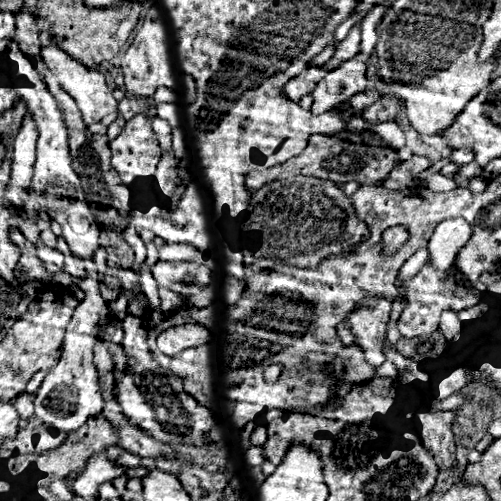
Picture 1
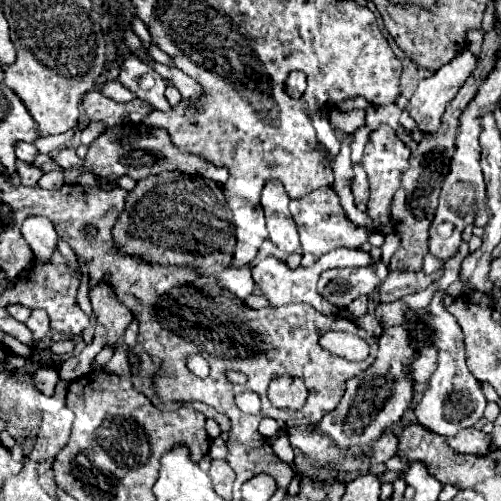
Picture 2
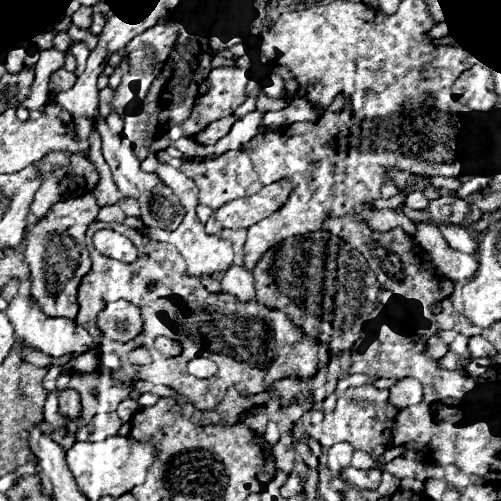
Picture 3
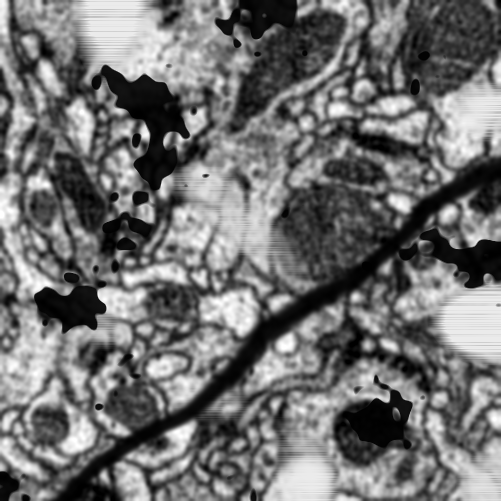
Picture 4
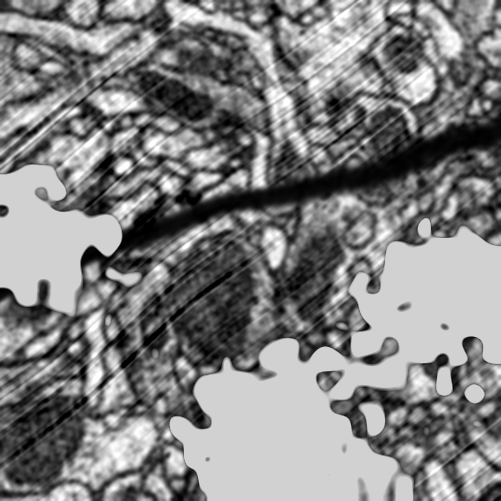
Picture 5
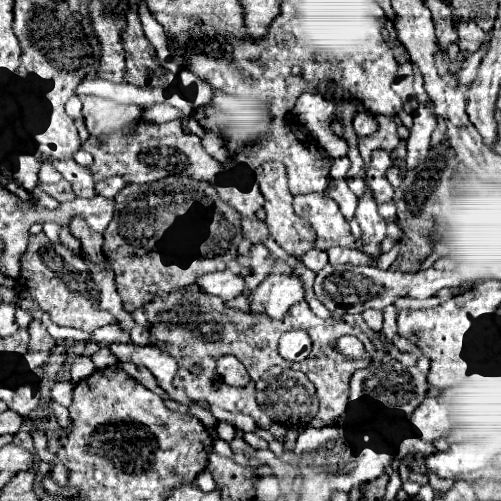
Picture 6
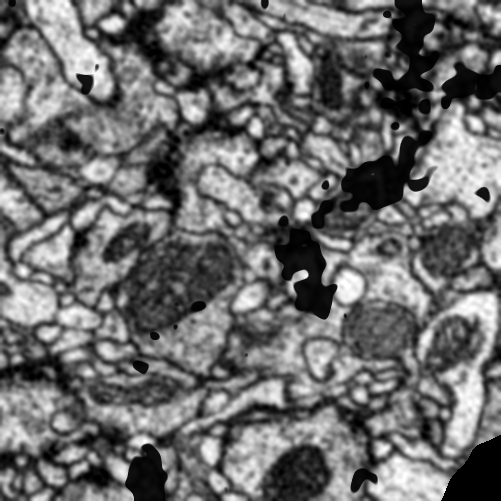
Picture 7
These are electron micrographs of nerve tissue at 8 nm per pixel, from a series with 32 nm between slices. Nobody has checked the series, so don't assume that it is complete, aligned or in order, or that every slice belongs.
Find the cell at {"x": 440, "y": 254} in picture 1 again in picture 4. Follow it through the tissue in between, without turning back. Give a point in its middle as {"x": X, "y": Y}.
{"x": 448, "y": 212}

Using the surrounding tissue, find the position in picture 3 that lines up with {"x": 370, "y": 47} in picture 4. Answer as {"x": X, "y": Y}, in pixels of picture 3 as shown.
{"x": 484, "y": 183}

